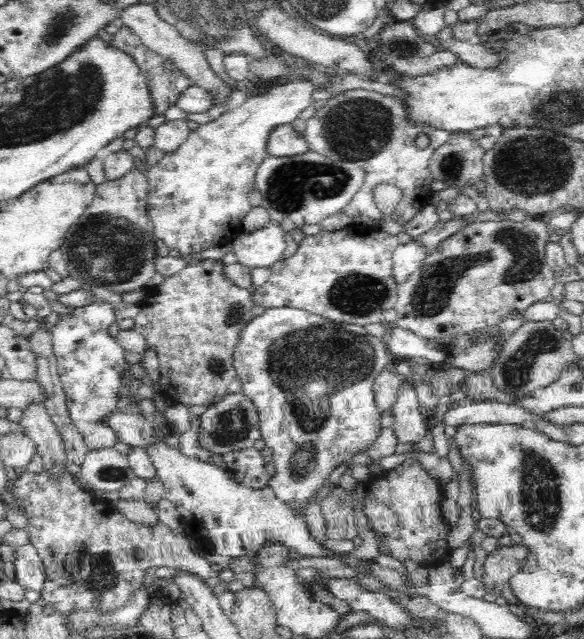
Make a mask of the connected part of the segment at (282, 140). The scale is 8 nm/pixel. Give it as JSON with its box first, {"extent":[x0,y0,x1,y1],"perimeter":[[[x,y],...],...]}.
{"extent":[265,123,308,156],"perimeter":[[[282,123],[272,128],[265,144],[265,156],[294,156],[308,152],[303,135],[292,127],[292,123]]]}

